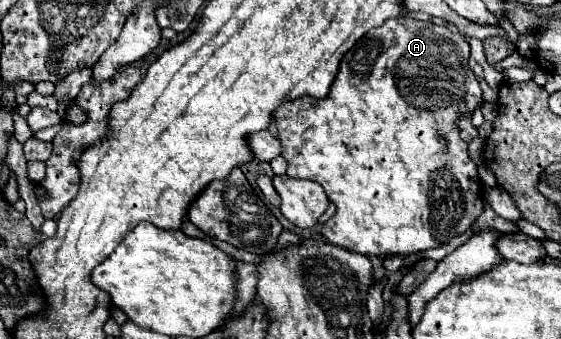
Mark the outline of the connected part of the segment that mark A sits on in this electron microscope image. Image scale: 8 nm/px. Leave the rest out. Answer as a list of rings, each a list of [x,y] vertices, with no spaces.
[[[397,16],[389,18],[385,22],[385,28],[375,28],[369,34],[365,34],[341,60],[341,70],[331,86],[331,92],[327,98],[319,100],[313,96],[303,96],[297,100],[289,100],[283,104],[283,108],[273,112],[273,120],[277,124],[277,136],[281,140],[281,156],[289,162],[287,166],[287,176],[293,176],[297,180],[313,180],[325,188],[325,194],[329,200],[337,206],[335,218],[331,218],[325,224],[323,236],[341,248],[347,248],[351,252],[359,252],[365,256],[377,256],[385,258],[387,254],[417,254],[421,250],[429,248],[439,248],[447,244],[451,238],[467,232],[471,224],[483,214],[483,202],[481,202],[481,190],[479,190],[479,174],[477,166],[467,154],[467,144],[459,138],[459,126],[457,120],[461,116],[469,116],[475,112],[475,108],[481,102],[481,88],[479,82],[469,68],[469,44],[463,40],[461,34],[447,32],[433,24],[431,20],[421,22],[413,20],[411,16]]]

